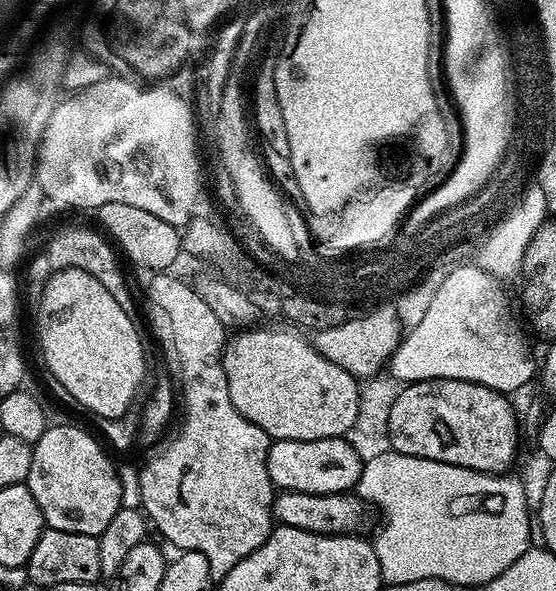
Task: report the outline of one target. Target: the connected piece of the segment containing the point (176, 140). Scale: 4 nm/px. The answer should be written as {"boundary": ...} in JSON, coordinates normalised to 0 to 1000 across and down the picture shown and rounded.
{"boundary":[[[191,132],[162,149],[147,149],[119,161],[104,176],[99,193],[92,196],[92,206],[85,206],[85,220],[74,235],[74,252],[67,257],[65,310],[74,311],[81,325],[83,340],[97,338],[117,352],[160,352],[173,355],[192,342],[228,342],[228,349],[250,349],[255,355],[266,355],[279,362],[279,369],[293,369],[308,382],[320,389],[331,387],[345,372],[342,354],[347,352],[347,333],[354,327],[354,279],[349,277],[345,235],[340,230],[340,195],[333,188],[327,169],[317,169],[299,156],[250,156],[248,140],[232,132]]]}

